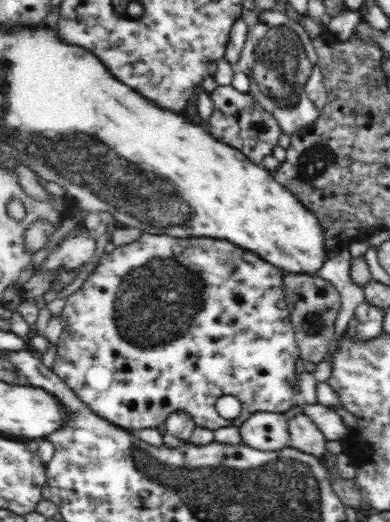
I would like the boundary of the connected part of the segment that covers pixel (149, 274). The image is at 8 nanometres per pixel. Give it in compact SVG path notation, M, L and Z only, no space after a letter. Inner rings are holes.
M143 232L135 242L117 246L114 251L104 253L94 273L87 278L83 286L65 299L65 308L59 316L62 335L59 337L52 370L97 416L134 433L143 428L161 426L170 416L169 414L177 411L187 412L194 419L196 426L213 431L223 427L239 427L253 413L285 414L298 403L294 384L295 362L300 358L300 348L283 289L283 278L287 275L286 270L269 264L269 261L263 260L254 252L239 248L237 245L233 246L233 243L229 244L227 240L213 240L213 238L177 240L169 236L155 236ZM227 394L235 396L241 402L242 409L237 420L225 420L215 409L217 398Z

